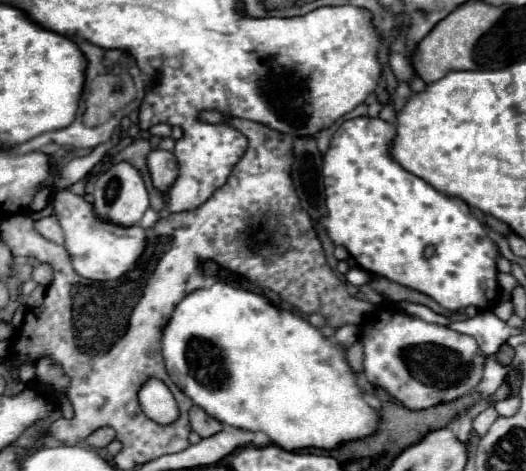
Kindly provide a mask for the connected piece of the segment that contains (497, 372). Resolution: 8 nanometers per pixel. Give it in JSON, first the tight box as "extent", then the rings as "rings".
{"extent":[479,356,509,398],"rings":[[[493,356],[487,358],[485,372],[483,372],[483,380],[481,380],[481,384],[479,384],[479,392],[481,392],[485,398],[499,388],[501,380],[505,378],[505,370],[509,370],[509,368],[507,368],[507,366],[501,366],[501,364],[495,364],[495,362],[493,362]]]}

